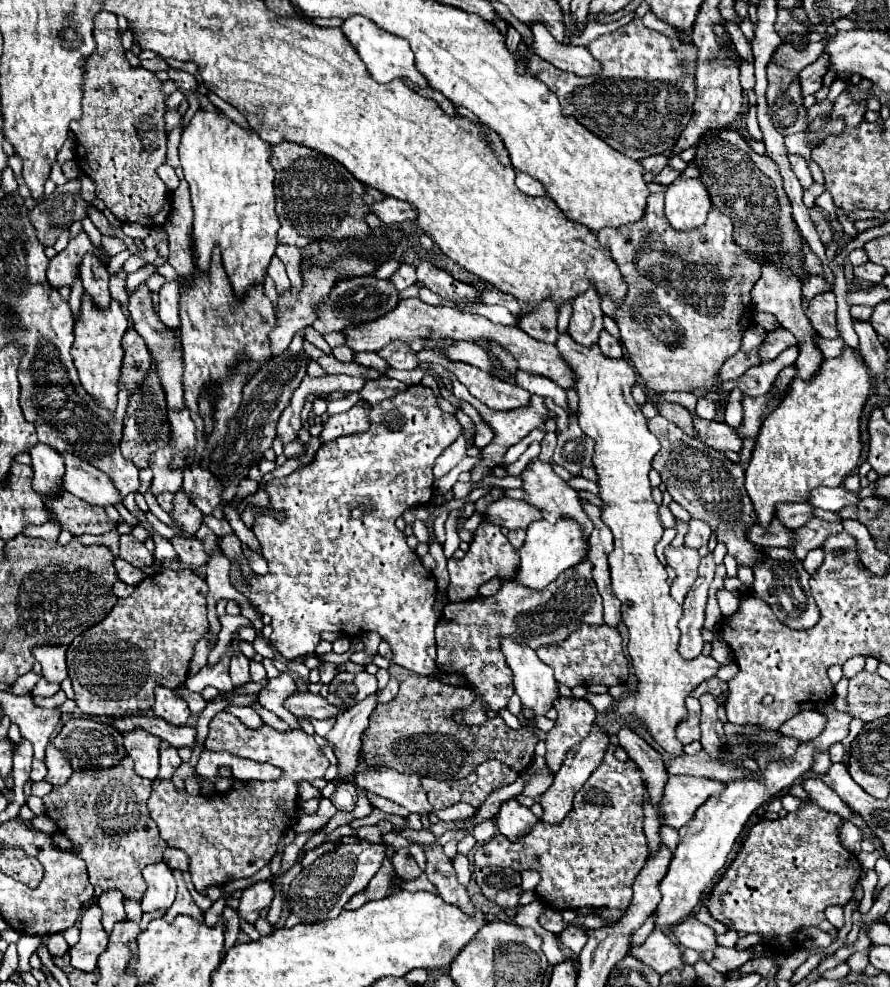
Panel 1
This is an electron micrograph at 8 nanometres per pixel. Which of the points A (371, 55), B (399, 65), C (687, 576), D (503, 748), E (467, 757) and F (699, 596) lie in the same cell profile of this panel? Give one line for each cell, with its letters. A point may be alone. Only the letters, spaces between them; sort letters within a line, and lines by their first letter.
A B
C
D E
F

